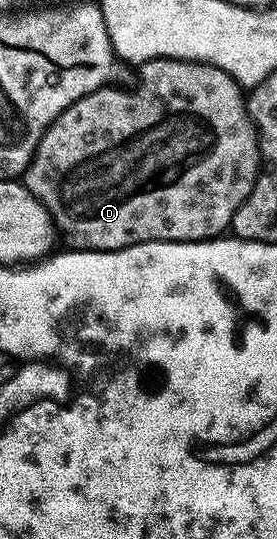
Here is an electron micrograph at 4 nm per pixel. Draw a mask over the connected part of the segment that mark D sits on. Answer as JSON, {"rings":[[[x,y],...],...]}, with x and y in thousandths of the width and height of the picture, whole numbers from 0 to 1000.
{"rings":[[[570,106],[498,122],[495,156],[484,161],[375,161],[278,184],[278,191],[220,206],[220,213],[206,213],[206,221],[191,221],[191,228],[170,237],[119,295],[97,304],[97,315],[76,325],[76,336],[170,386],[202,427],[220,434],[224,445],[231,440],[256,453],[245,456],[260,464],[318,462],[339,469],[375,469],[556,447],[668,451],[758,447],[809,438],[834,423],[834,408],[856,384],[870,384],[870,377],[884,377],[884,369],[921,351],[921,334],[935,330],[939,319],[935,249],[892,204],[881,160],[856,156],[812,132],[798,132],[798,124],[769,124],[722,113],[657,113],[635,106]]]}

